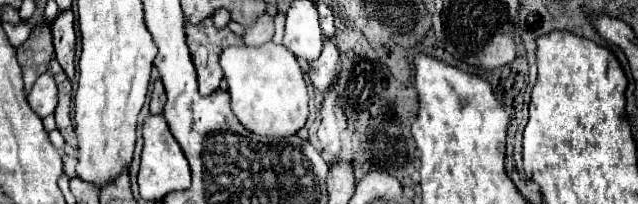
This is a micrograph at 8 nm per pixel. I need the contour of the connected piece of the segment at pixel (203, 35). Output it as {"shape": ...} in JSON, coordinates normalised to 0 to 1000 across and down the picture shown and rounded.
{"shape":[[[321,88],[309,127],[290,127],[293,167],[293,225],[299,245],[299,284],[312,373],[312,461],[328,471],[343,431],[343,402],[350,392],[350,353],[343,324],[343,265],[365,216],[381,216],[375,176],[368,176],[362,147],[350,137],[340,147],[331,108],[331,88]]]}

